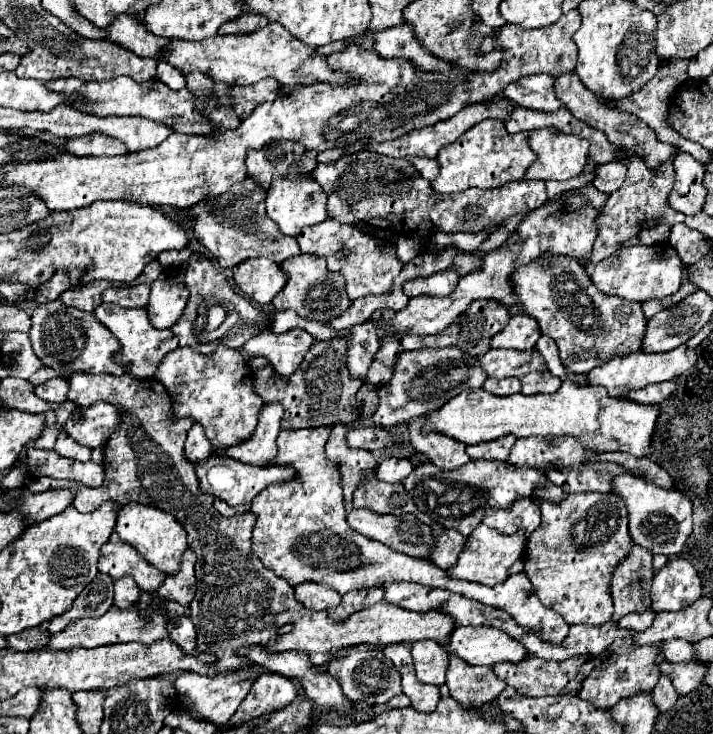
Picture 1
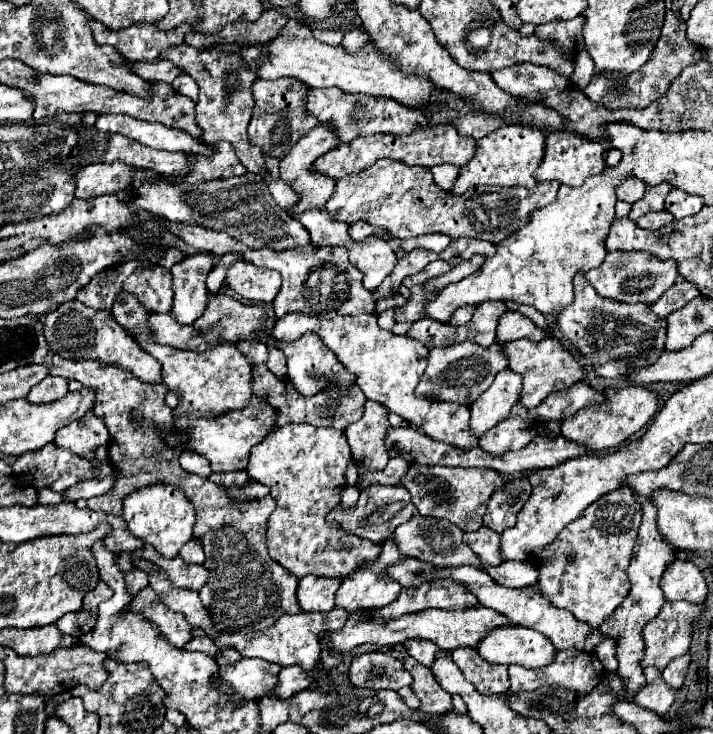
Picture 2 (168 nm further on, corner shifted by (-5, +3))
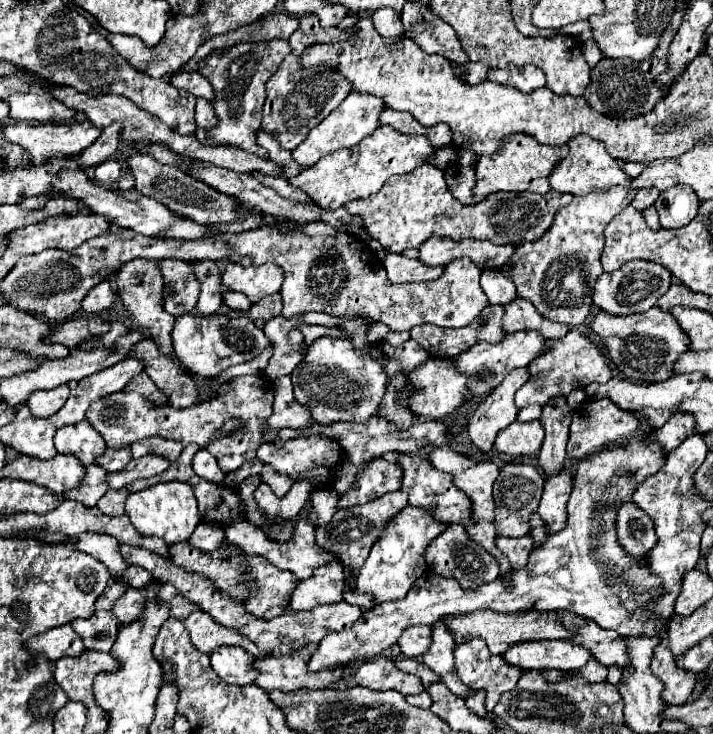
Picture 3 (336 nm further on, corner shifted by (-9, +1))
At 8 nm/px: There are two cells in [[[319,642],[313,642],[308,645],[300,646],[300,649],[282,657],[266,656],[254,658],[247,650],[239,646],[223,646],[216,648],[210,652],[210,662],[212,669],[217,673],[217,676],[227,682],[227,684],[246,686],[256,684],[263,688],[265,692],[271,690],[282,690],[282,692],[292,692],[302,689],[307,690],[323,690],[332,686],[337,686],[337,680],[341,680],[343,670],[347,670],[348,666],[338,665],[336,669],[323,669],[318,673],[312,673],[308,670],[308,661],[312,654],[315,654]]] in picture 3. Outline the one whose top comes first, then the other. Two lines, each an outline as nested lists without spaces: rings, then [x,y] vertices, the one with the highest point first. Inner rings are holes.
[[[313,642],[308,645],[300,646],[300,649],[291,653],[291,655],[285,655],[282,657],[266,656],[256,658],[253,663],[254,668],[258,673],[257,679],[254,684],[263,688],[265,692],[271,692],[271,690],[282,690],[282,692],[292,692],[302,689],[307,690],[323,690],[332,686],[337,686],[337,680],[341,680],[343,676],[343,670],[347,670],[348,666],[338,665],[336,669],[323,669],[318,673],[312,673],[308,670],[308,661],[311,659],[312,654],[315,654],[316,649],[319,646],[319,642]]]
[[[239,646],[216,648],[215,651],[210,652],[210,662],[217,676],[219,676],[223,682],[227,682],[227,684],[246,686],[253,684],[255,679],[257,679],[258,673],[253,665],[253,663],[255,663],[254,656]]]

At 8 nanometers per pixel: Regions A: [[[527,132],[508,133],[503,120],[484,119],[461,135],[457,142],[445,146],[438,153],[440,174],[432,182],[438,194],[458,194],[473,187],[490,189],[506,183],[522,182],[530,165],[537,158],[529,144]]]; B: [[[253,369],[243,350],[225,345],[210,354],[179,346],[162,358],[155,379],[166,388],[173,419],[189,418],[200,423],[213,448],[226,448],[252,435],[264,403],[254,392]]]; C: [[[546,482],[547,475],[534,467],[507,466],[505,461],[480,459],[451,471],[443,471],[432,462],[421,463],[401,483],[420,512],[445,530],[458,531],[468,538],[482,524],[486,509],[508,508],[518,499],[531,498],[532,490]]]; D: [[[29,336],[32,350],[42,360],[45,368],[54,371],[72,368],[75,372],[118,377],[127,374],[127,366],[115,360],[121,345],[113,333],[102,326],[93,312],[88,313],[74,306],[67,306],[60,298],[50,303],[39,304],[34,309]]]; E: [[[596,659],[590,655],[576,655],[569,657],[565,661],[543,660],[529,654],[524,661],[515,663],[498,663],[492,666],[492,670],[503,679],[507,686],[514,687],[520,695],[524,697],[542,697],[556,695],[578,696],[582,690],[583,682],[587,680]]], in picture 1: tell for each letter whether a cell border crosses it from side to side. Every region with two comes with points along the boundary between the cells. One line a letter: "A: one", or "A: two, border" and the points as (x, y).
A: one
B: one
C: one
D: one
E: one

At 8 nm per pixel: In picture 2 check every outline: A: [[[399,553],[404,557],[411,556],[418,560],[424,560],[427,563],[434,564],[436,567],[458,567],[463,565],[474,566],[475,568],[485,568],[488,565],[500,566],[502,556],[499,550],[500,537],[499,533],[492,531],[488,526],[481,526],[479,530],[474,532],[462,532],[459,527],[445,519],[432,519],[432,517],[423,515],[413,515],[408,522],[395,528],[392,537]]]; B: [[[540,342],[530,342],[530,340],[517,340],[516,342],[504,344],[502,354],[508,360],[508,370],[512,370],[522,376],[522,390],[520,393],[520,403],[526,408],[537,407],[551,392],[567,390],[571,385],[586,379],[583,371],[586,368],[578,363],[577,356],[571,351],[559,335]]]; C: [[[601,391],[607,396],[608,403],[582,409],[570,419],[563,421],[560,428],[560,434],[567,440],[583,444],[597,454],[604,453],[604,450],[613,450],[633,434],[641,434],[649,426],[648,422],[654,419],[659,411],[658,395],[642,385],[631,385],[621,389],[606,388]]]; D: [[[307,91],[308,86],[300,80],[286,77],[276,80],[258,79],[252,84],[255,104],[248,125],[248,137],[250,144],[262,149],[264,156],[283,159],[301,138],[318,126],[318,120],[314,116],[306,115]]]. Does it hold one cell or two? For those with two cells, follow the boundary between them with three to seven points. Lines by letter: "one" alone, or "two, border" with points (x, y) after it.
A: two, border (464, 533), (463, 540), (483, 567)
B: one
C: one
D: one

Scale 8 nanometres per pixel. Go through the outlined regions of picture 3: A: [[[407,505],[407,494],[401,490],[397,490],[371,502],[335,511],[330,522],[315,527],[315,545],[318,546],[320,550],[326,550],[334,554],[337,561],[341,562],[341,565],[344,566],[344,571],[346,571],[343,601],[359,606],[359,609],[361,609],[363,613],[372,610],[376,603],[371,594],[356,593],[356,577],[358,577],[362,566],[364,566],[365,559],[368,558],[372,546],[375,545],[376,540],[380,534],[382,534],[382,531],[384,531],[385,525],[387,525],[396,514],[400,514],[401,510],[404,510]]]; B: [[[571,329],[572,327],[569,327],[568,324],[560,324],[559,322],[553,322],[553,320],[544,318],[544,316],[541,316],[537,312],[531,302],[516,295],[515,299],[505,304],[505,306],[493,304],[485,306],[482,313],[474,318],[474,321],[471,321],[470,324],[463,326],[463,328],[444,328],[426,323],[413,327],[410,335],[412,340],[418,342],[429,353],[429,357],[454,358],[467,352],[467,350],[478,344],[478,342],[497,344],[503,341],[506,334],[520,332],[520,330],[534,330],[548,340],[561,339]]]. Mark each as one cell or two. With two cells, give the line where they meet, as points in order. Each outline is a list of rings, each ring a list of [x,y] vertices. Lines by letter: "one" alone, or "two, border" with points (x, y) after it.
A: one
B: two, border (503, 306), (501, 327), (506, 333)

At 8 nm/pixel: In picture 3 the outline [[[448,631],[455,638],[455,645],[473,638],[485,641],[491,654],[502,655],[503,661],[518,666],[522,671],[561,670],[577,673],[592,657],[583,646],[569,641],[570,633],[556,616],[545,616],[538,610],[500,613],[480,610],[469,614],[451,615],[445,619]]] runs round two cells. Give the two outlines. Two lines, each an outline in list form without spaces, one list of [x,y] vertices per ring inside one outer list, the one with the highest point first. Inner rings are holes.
[[[490,609],[480,610],[469,614],[451,615],[445,619],[445,625],[455,638],[455,645],[473,638],[481,638],[487,644],[491,654],[496,655],[503,655],[510,646],[521,642],[569,640],[570,636],[568,629],[564,629],[564,625],[557,620],[556,616],[545,616],[538,610],[512,613],[500,613]]]
[[[538,640],[510,646],[502,655],[503,661],[522,671],[561,670],[577,673],[592,657],[583,646],[569,640]]]

